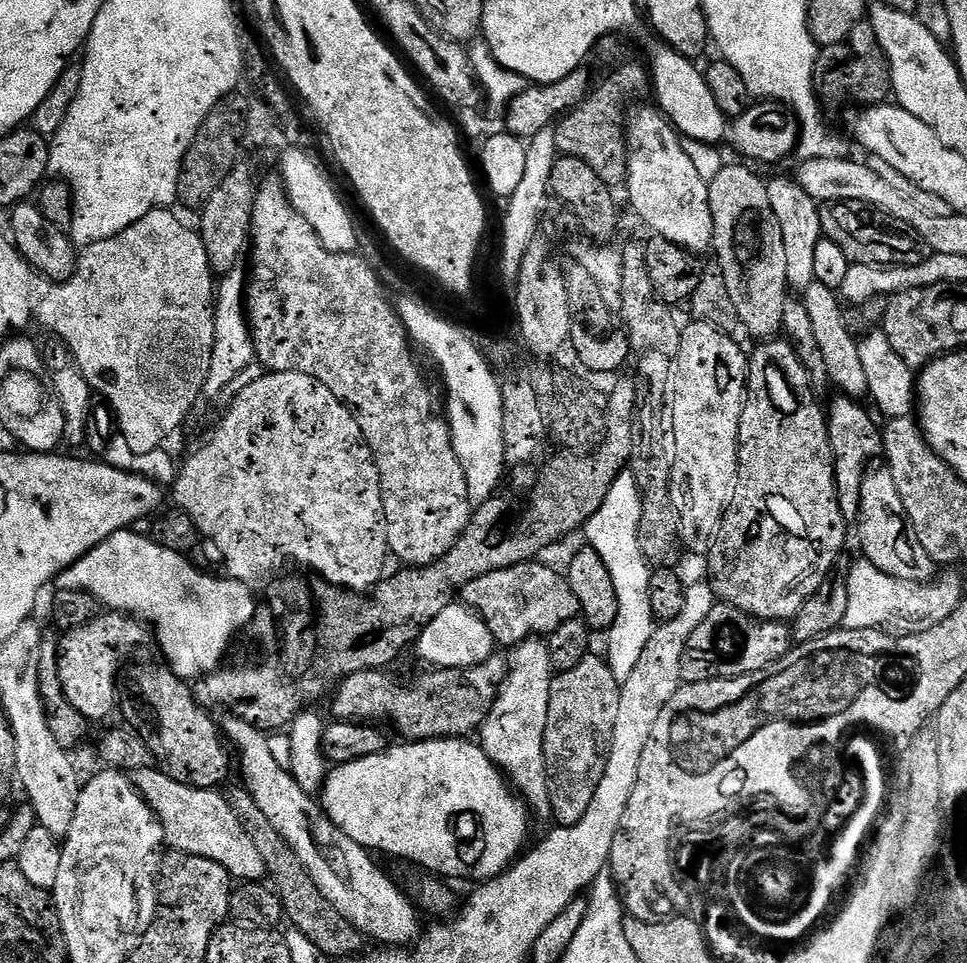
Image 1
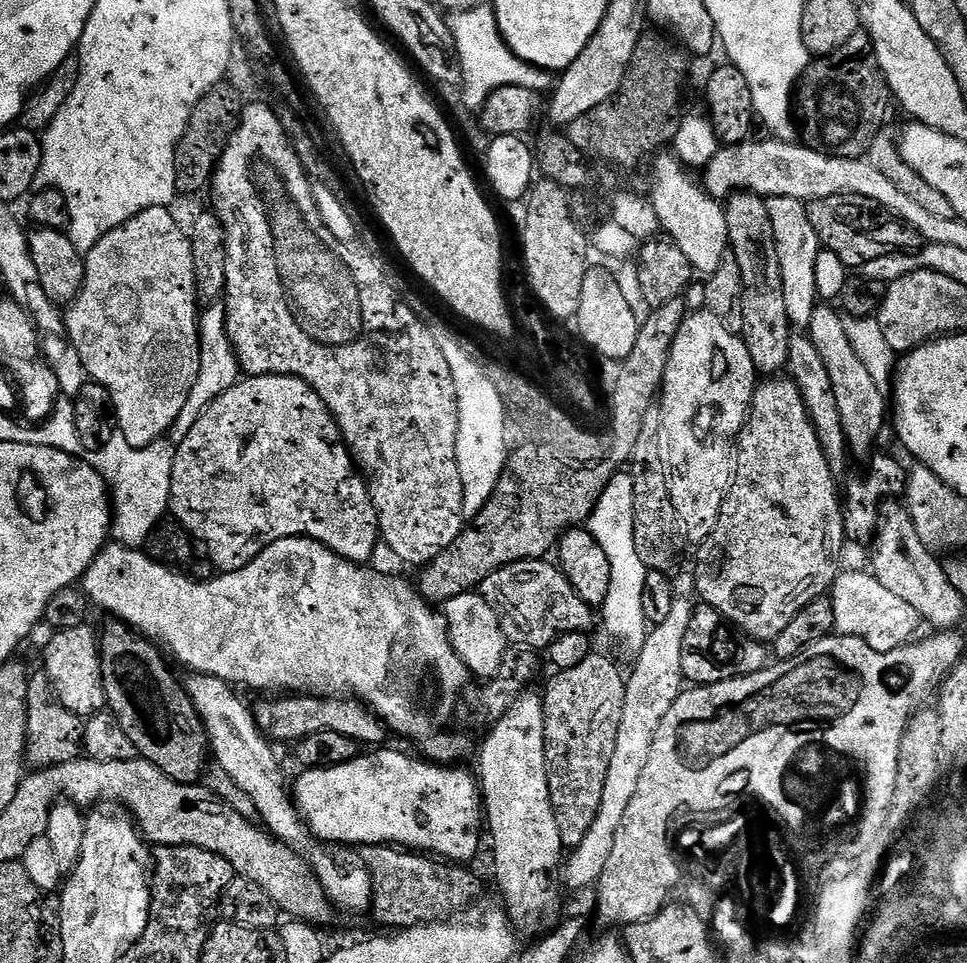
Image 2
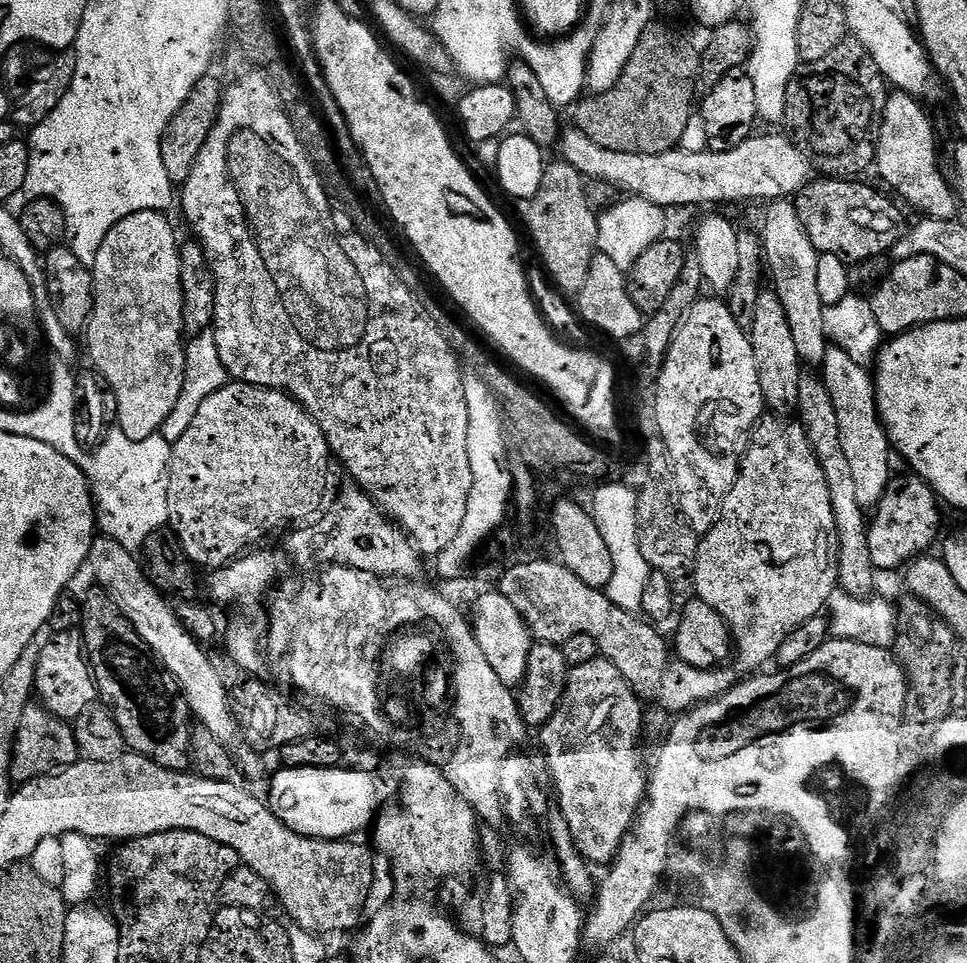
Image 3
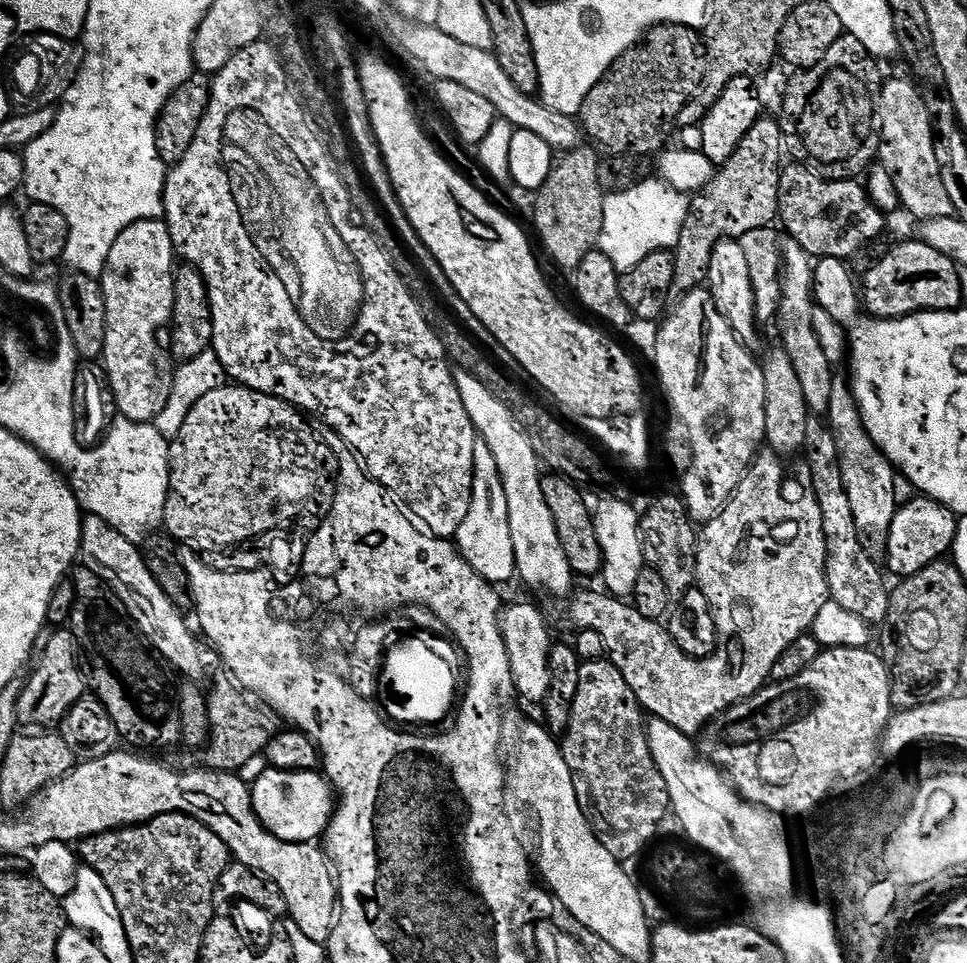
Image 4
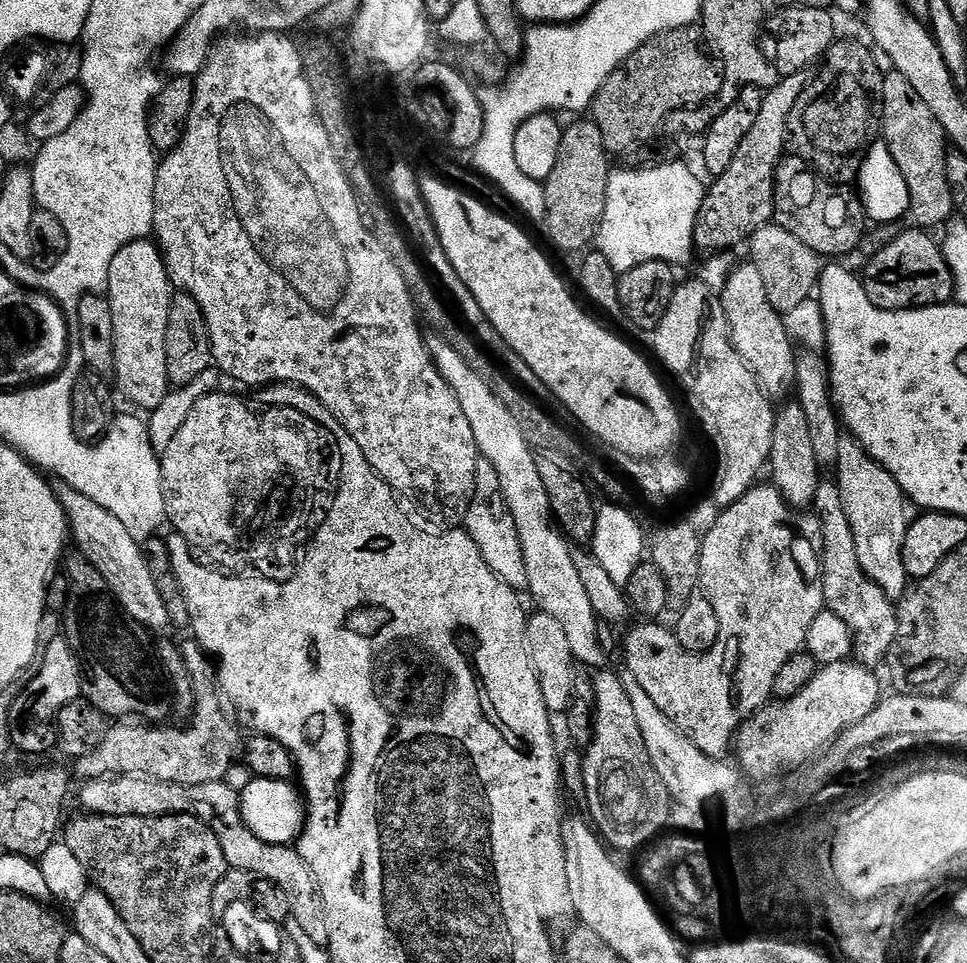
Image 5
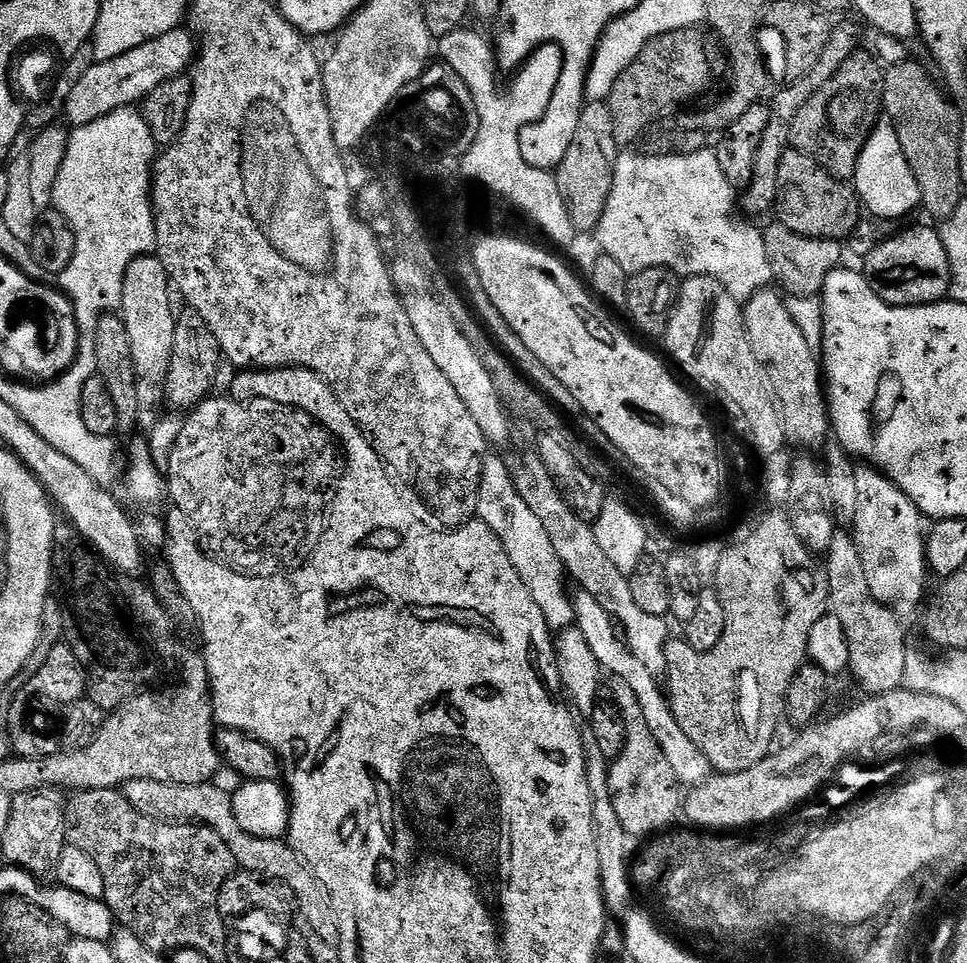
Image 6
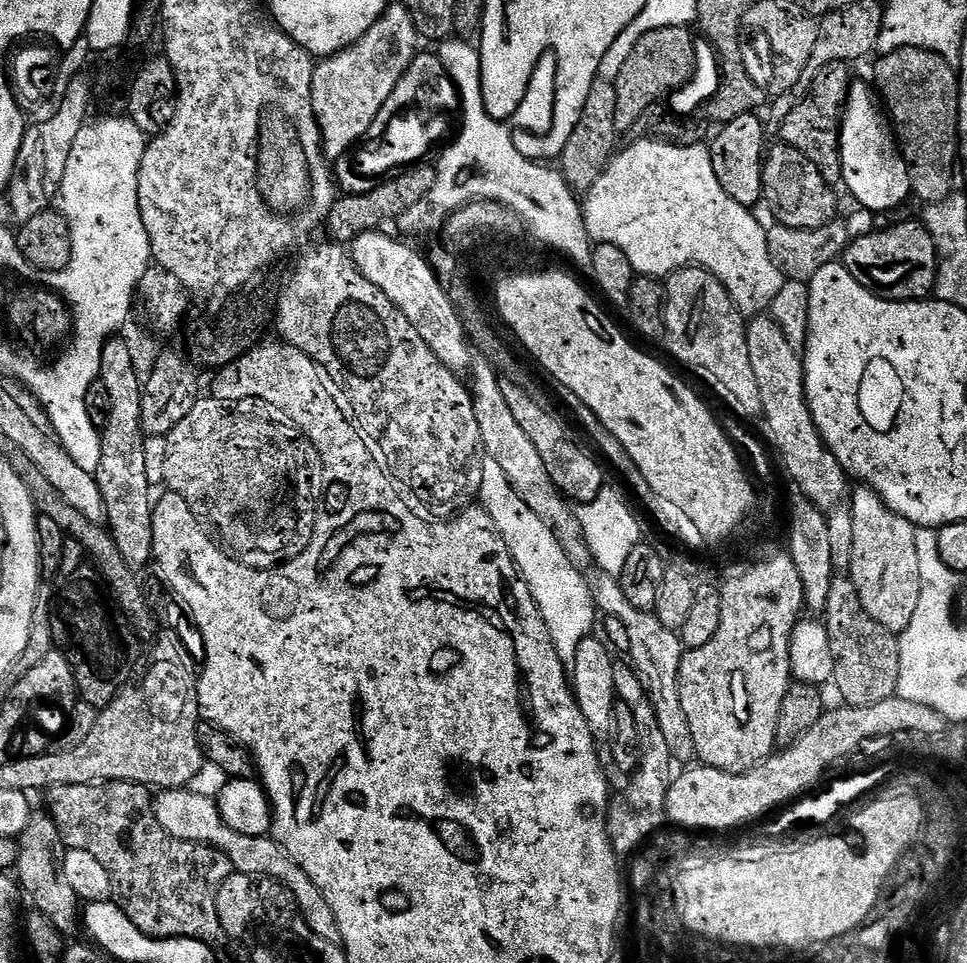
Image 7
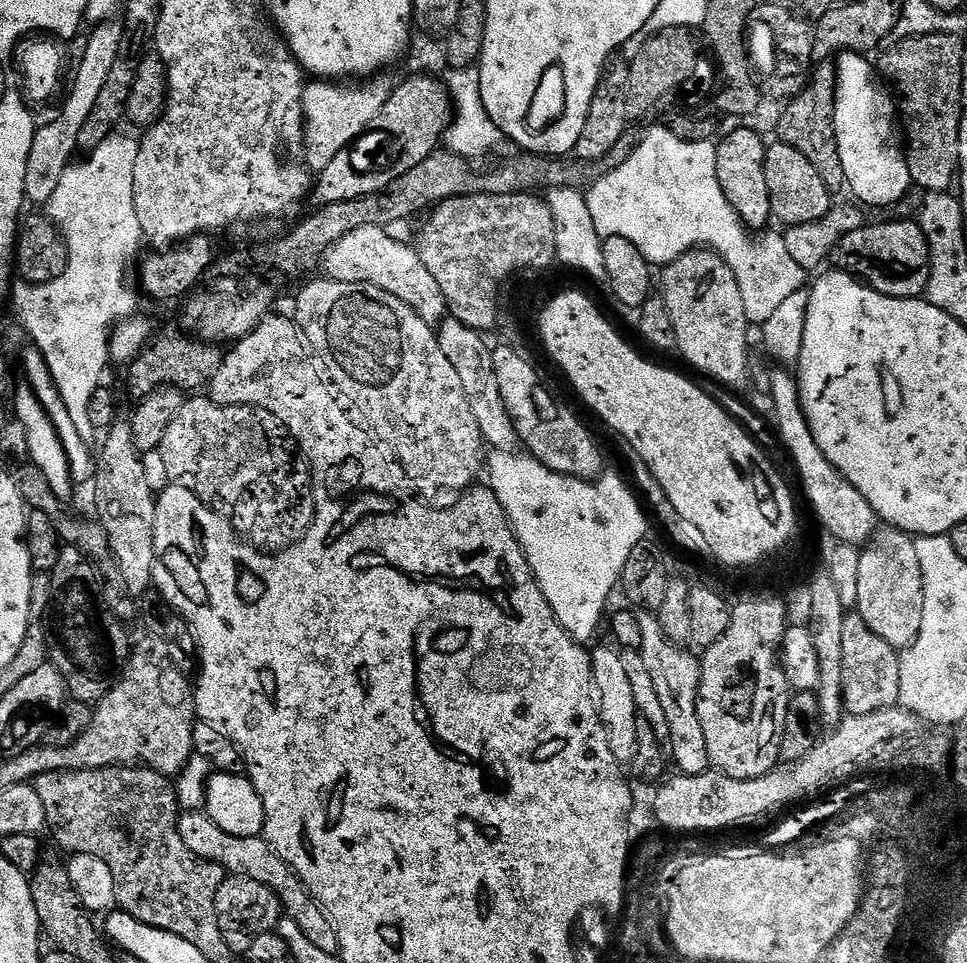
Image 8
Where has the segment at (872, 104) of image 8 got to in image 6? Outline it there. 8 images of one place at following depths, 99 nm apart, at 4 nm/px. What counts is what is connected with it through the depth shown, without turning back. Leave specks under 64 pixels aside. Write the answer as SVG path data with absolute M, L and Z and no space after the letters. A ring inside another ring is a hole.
M891 126L873 127L860 152L854 177L854 191L863 207L884 220L900 220L921 207L918 182L902 154L896 131Z

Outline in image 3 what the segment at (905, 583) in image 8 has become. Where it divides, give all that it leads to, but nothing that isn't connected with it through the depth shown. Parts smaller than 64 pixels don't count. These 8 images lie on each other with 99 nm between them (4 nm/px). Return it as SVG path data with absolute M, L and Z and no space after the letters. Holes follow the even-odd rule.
M829 346L822 365L822 375L826 391L834 402L842 450L850 462L855 483L854 495L865 510L875 509L888 489L888 481L893 479L894 471L892 472L893 453L890 451L888 431L880 420L873 373L858 366L858 362L851 360L846 350Z

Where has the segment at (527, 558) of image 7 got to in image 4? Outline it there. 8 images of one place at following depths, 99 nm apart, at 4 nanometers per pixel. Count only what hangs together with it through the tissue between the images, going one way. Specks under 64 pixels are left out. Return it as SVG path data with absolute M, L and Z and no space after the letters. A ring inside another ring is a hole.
M483 442L477 443L474 450L474 486L470 514L466 514L466 522L462 522L456 532L454 543L466 562L470 562L470 566L474 566L474 570L493 586L501 586L507 580L517 579L514 538L510 536L510 518L506 510L506 490L502 490L498 462L494 462L490 446Z

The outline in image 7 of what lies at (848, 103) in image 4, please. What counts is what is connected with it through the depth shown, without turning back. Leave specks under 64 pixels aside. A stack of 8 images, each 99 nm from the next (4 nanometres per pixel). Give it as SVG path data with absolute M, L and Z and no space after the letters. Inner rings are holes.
M843 60L826 65L813 80L807 96L794 105L790 114L779 125L779 139L794 146L794 150L806 154L806 158L810 158L810 162L818 166L818 174L822 174L828 185L837 190L844 188L840 125L844 118L844 105L848 102L848 91L852 89L854 83L854 77L848 68L851 67Z

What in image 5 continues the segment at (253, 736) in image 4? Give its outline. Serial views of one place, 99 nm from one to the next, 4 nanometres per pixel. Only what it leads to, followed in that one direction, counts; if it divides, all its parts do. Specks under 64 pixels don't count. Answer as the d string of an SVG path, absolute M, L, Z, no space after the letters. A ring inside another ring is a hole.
M188 638L182 644L182 651L192 672L196 695L196 711L190 717L192 725L189 728L164 728L168 726L153 726L148 722L113 723L98 750L75 757L74 776L77 781L107 780L109 776L142 776L182 786L198 786L221 782L227 777L224 775L241 755L242 735L224 713L225 701L218 683L217 665L195 638Z

